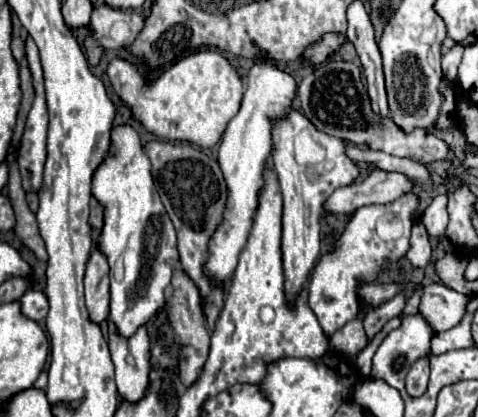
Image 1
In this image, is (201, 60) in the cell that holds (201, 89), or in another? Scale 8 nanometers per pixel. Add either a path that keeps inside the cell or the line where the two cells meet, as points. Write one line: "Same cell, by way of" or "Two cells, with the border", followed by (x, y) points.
Same cell, by way of (205, 78)

